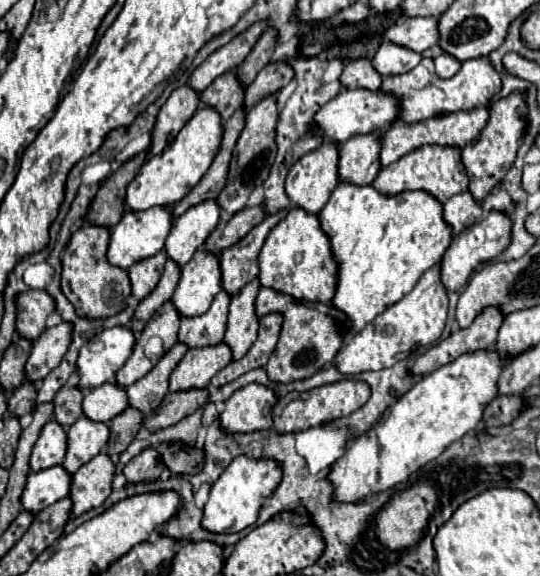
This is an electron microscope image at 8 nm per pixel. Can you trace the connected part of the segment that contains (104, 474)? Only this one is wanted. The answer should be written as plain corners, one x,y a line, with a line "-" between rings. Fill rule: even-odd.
97,454
71,476
69,498
73,502
71,518
101,506
111,494
115,464
107,454

